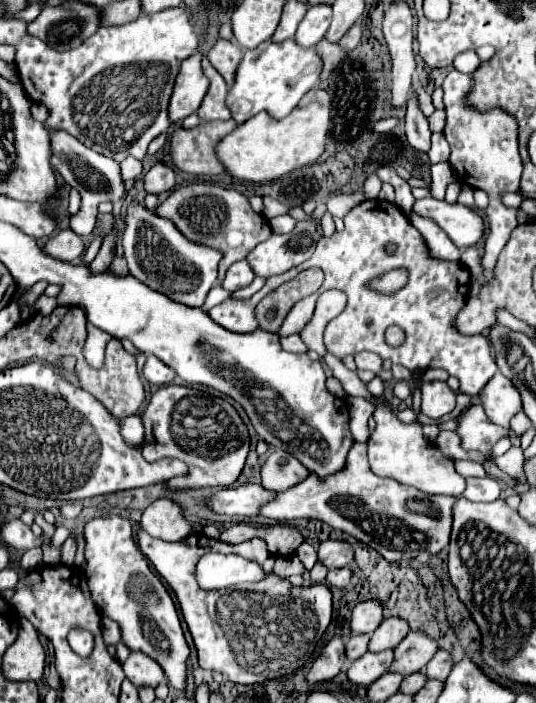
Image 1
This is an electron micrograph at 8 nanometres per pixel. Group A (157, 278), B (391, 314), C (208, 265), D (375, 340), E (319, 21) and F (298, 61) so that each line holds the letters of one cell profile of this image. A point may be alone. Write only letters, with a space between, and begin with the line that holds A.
A C
B D
E
F

